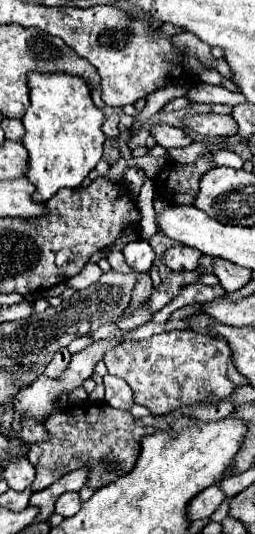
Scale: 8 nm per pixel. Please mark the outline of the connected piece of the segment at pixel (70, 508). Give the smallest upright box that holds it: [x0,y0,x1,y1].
[55,492,81,518]

